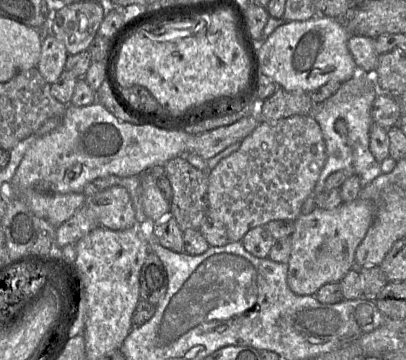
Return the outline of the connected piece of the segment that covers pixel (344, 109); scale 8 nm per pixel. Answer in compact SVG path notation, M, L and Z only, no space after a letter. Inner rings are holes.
M357 69L353 77L341 83L336 93L331 97L321 103L313 104L311 114L317 120L322 129L327 151L326 163L313 190L313 195L325 188L324 183L329 174L337 170L345 169L349 166L354 168L355 175L359 177L362 185L369 183L381 174L380 165L387 157L381 161L377 161L370 149L370 128L374 122L372 109L376 98L380 95L380 92L377 69L370 71Z

